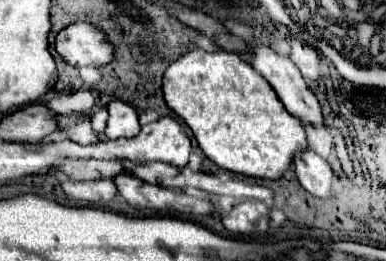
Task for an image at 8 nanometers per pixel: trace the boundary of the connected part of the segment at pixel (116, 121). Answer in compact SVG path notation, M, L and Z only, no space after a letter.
M111 100L107 104L109 110L109 120L107 120L107 130L105 136L109 140L117 138L133 138L139 134L141 126L137 120L137 112L131 104L121 102L121 100Z

